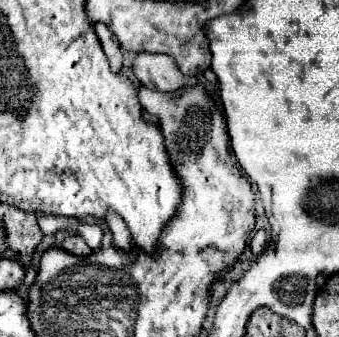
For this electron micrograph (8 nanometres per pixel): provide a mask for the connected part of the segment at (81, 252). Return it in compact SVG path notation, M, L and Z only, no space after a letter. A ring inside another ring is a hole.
M77 234L67 236L67 238L63 240L61 248L67 250L67 252L71 252L71 254L75 254L75 256L89 256L89 254L91 254L91 248L89 248L89 246L85 244L85 240L83 240L81 236L77 236Z

